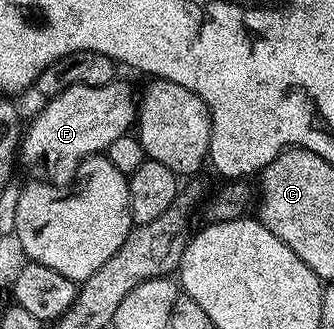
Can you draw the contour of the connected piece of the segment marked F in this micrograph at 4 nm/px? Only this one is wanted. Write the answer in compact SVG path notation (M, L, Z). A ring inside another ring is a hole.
M114 79L103 87L71 87L59 95L48 98L45 106L37 113L33 122L28 122L19 146L19 161L34 177L37 183L44 183L54 187L68 186L77 176L77 168L89 157L104 154L115 143L115 139L126 136L134 128L137 119L135 104L135 89L121 79Z

